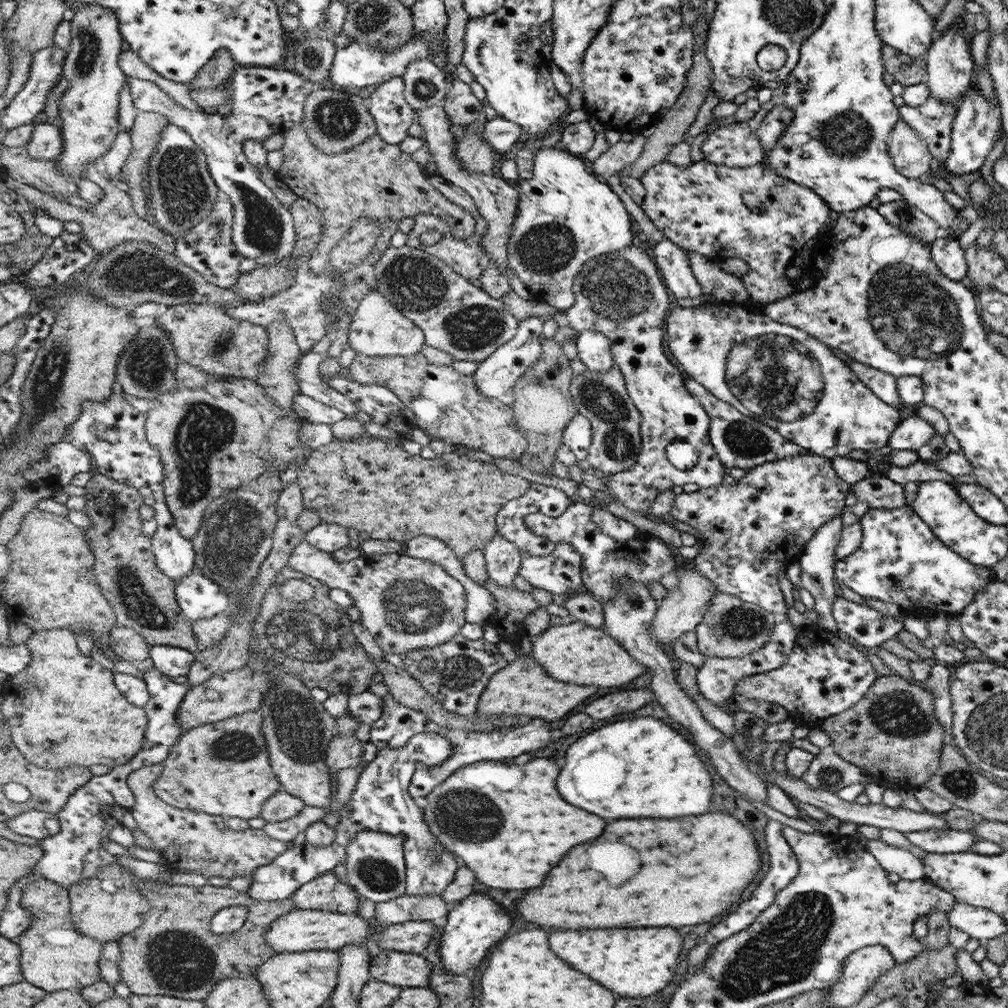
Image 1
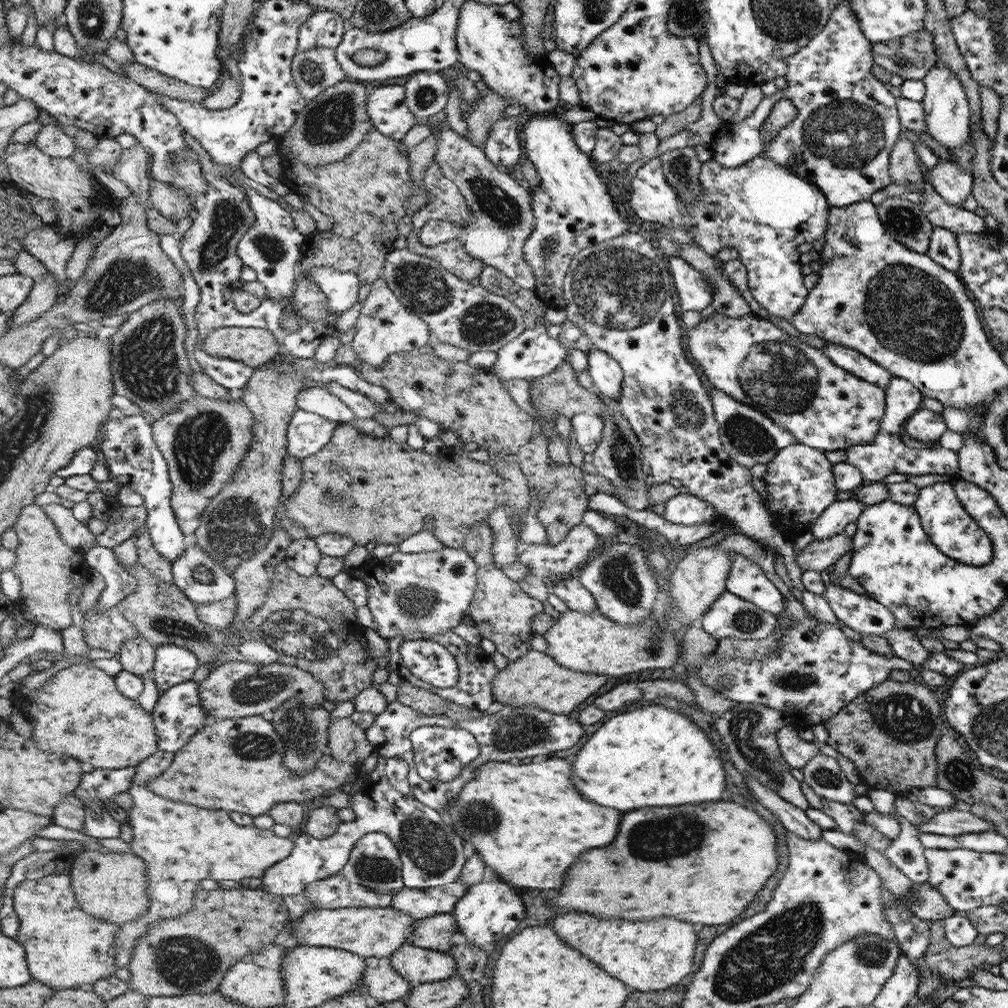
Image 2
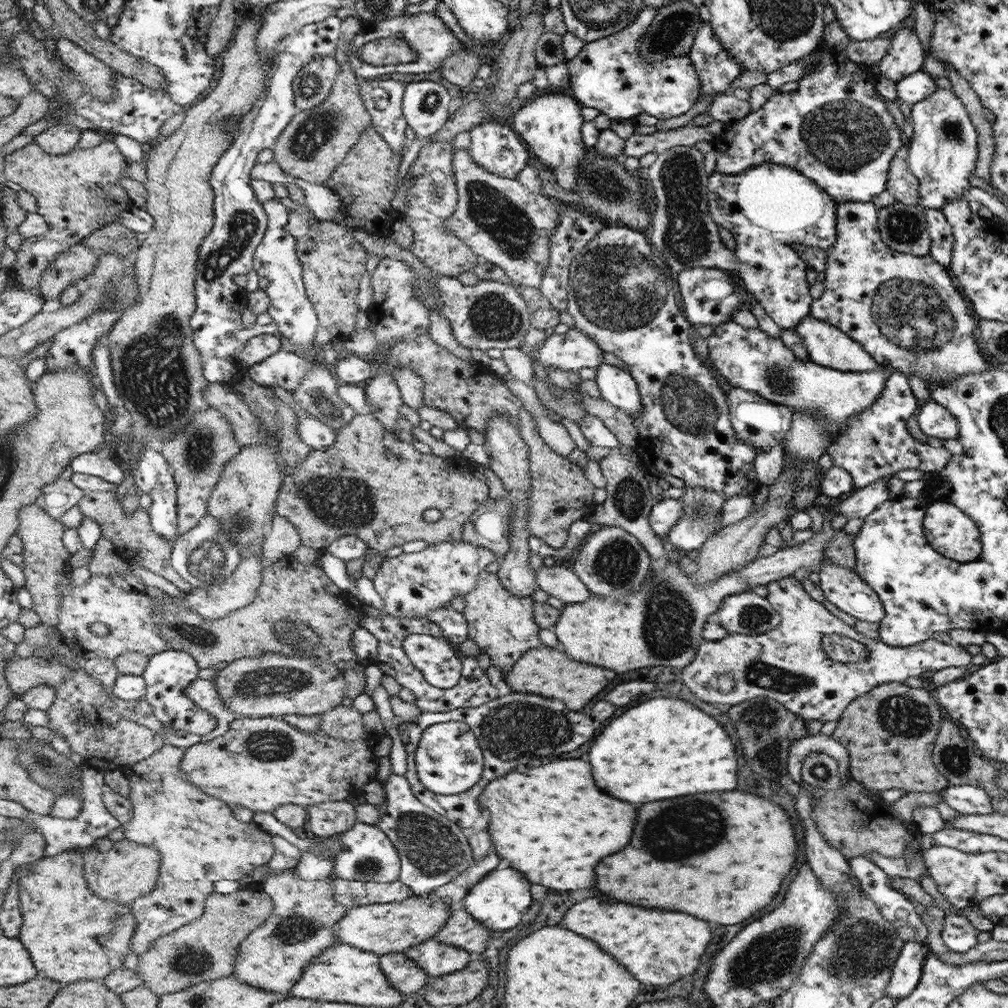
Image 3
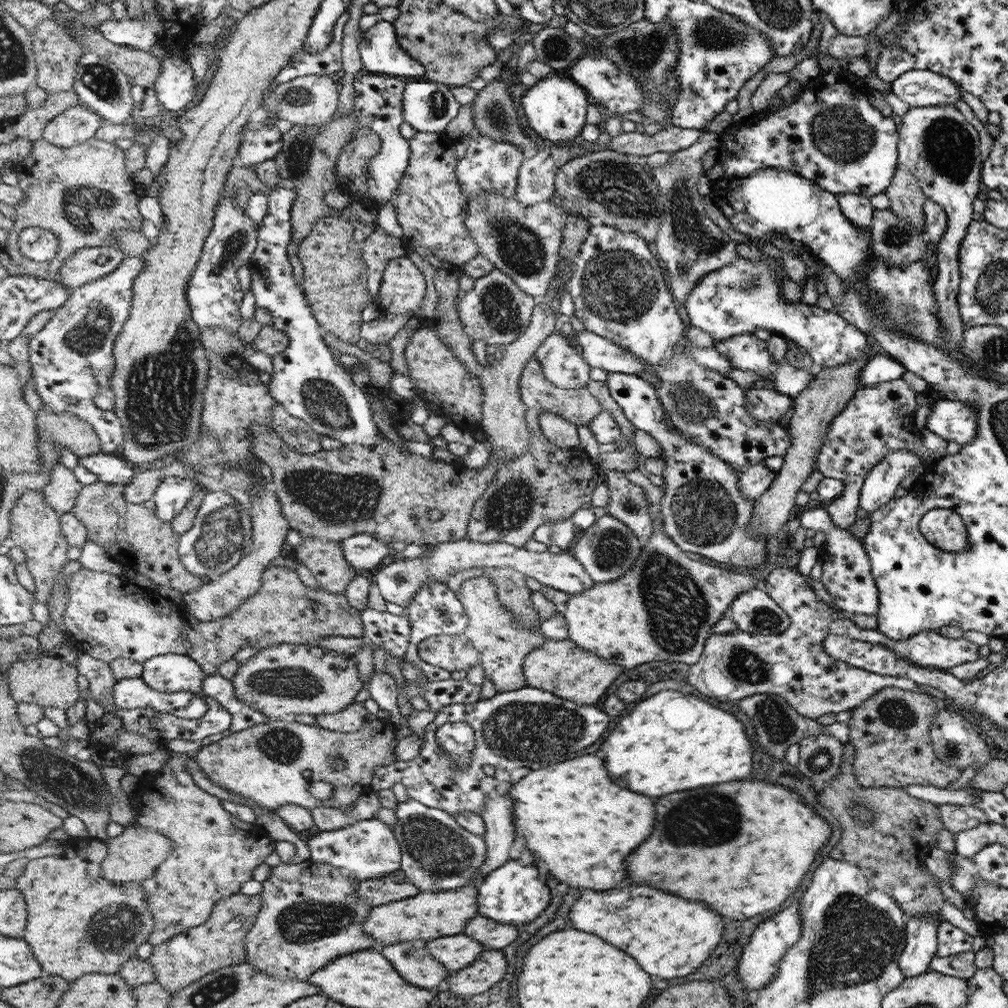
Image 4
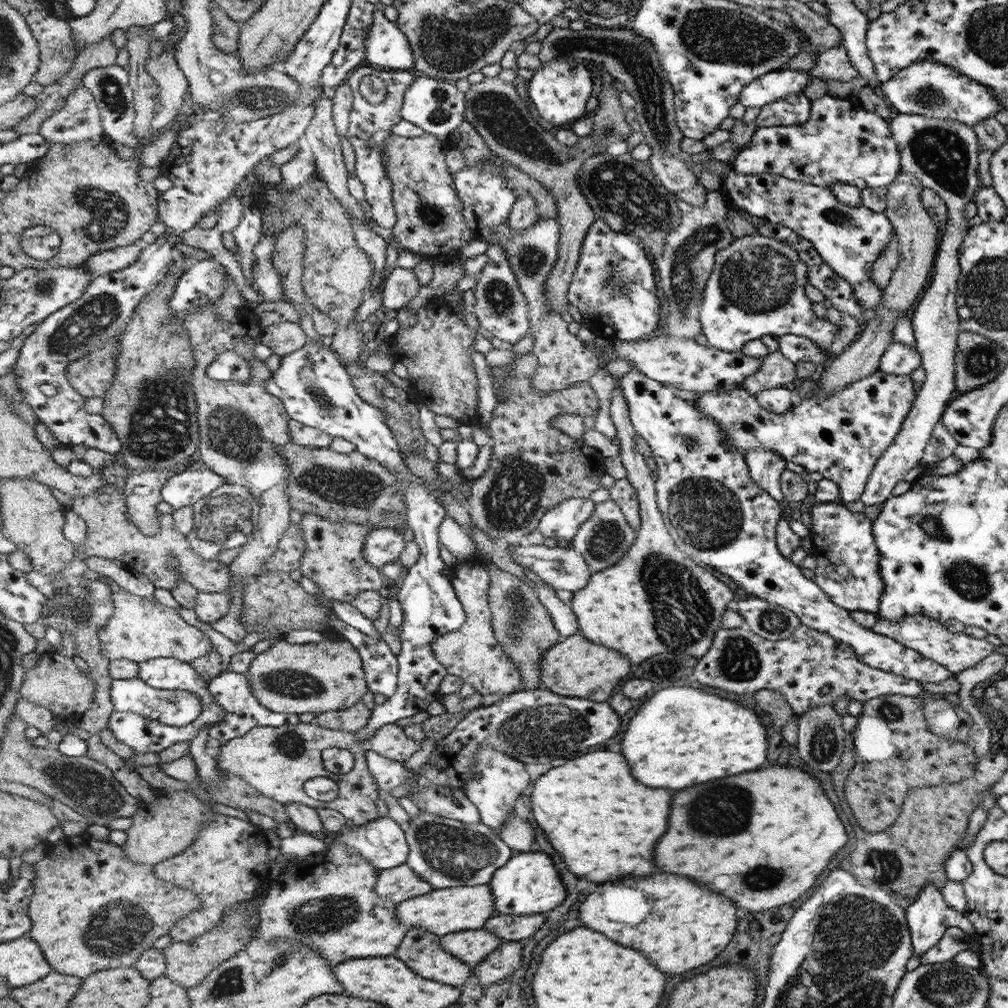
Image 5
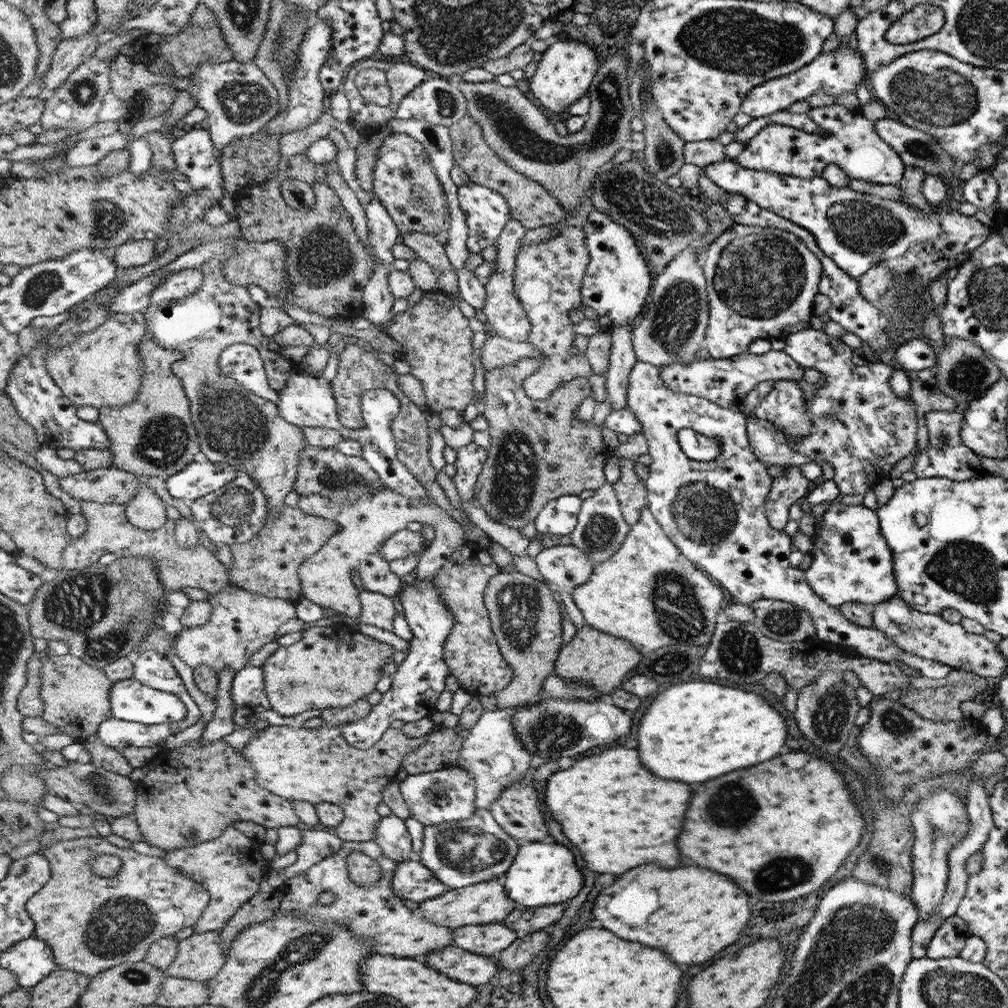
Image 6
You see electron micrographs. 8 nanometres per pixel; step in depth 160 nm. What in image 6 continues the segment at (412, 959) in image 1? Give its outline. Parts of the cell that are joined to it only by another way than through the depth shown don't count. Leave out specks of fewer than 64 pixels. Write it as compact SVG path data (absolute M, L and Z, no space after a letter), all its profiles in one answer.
M496 922L453 929L451 945L482 956L496 956L508 949L517 939L512 927Z

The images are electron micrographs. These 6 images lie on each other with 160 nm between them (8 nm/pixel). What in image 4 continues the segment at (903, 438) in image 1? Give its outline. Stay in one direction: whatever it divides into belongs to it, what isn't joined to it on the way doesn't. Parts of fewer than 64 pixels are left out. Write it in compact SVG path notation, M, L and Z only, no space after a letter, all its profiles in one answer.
M940 399L934 402L925 429L964 446L977 436L977 416L961 400Z

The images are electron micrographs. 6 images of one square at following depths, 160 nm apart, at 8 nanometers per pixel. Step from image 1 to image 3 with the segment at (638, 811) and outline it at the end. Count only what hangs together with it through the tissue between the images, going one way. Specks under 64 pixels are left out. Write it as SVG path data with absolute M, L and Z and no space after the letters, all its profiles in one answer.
M652 698L626 710L598 734L588 750L588 756L590 764L594 766L594 778L598 778L598 786L602 786L606 794L630 804L644 804L698 792L734 790L738 786L738 754L734 742L714 718L684 700Z

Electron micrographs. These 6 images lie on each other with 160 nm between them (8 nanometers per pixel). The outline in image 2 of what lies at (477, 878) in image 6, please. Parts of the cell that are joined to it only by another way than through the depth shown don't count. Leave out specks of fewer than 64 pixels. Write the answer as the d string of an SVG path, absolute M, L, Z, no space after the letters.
M379 756L376 768L370 773L364 789L356 791L350 798L350 808L355 814L355 819L346 822L341 821L337 831L328 838L318 839L306 833L294 835L291 853L284 860L279 860L264 871L264 874L261 876L262 883L260 888L276 896L289 897L294 894L300 894L304 891L305 885L315 880L321 881L322 879L340 874L348 862L354 845L365 834L370 832L387 834L398 846L401 855L402 878L406 887L424 891L425 889L450 884L458 880L461 876L462 866L466 862L463 853L464 847L462 846L464 839L452 826L444 822L436 809L429 807L413 794L408 781L409 765L405 759Z

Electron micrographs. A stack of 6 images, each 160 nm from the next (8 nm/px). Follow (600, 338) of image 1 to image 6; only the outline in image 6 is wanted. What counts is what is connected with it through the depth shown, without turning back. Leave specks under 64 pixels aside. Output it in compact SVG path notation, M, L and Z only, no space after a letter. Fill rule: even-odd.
M641 360L637 361L637 364L633 366L633 370L631 370L631 373L629 374L627 407L636 415L636 418L640 421L641 433L647 440L647 446L649 447L648 453L650 456L652 456L652 463L648 466L649 477L645 481L645 485L648 487L649 492L647 508L653 512L653 515L656 516L657 522L661 524L662 528L664 528L665 534L673 540L673 542L680 550L682 550L682 554L685 554L686 559L692 560L692 562L696 564L698 568L706 570L705 574L708 574L710 579L718 579L718 582L725 586L726 592L730 594L732 602L750 605L754 601L760 599L783 600L784 602L789 602L790 604L797 606L797 608L800 610L805 610L808 614L811 614L810 618L813 618L813 625L817 632L816 638L820 639L821 641L835 644L840 647L844 645L844 647L852 648L855 650L855 652L859 652L860 656L862 657L870 658L872 660L877 660L883 663L894 664L894 660L901 660L904 662L904 664L910 666L910 668L916 668L916 670L921 672L922 676L928 676L928 678L946 678L946 676L951 674L954 670L950 666L935 660L922 658L909 652L904 652L904 650L900 650L900 648L898 648L898 646L896 646L892 640L886 638L886 635L882 634L882 632L878 631L876 628L860 626L859 624L853 623L847 616L844 616L842 611L839 611L837 607L829 605L826 601L823 601L822 597L819 597L819 594L809 585L804 571L800 570L798 567L794 568L794 566L790 566L788 557L790 556L790 552L793 551L793 540L784 531L778 531L777 528L774 528L766 518L765 510L762 510L764 509L764 503L766 503L768 495L770 495L771 488L773 488L773 479L770 477L770 475L768 475L765 465L756 458L756 455L751 449L751 444L749 443L749 438L747 437L747 417L744 416L740 410L722 408L719 404L712 402L710 399L696 395L687 395L684 393L674 392L664 384L664 381L660 378L659 374L660 368L657 366L648 364L647 362L642 362ZM682 428L692 428L692 430L695 430L698 432L698 434L702 434L702 436L717 438L717 440L719 440L719 444L721 444L721 451L719 452L719 455L714 457L711 461L696 461L686 457L686 454L682 451L680 445L678 445L678 437L676 437L678 430L682 430Z

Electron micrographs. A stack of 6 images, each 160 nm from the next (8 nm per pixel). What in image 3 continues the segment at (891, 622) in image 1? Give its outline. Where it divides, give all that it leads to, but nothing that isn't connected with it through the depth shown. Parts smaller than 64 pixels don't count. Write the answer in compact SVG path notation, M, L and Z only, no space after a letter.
M826 560L816 571L819 586L828 602L858 621L879 624L885 618L881 598L862 580L856 570L838 567Z

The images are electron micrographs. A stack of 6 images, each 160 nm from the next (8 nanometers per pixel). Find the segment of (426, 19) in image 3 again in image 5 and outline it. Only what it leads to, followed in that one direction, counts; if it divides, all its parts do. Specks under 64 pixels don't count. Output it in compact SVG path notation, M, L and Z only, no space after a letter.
M380 9L374 10L374 24L366 38L365 64L387 71L414 69L414 55L408 38L385 18Z

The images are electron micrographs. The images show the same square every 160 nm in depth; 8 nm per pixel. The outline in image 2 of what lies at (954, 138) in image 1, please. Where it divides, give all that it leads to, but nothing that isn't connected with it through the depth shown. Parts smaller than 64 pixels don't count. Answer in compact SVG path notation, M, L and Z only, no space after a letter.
M970 138L960 150L951 152L952 160L940 162L929 173L924 173L926 183L932 183L937 193L950 204L962 207L962 202L970 198L973 188L972 155L975 140Z

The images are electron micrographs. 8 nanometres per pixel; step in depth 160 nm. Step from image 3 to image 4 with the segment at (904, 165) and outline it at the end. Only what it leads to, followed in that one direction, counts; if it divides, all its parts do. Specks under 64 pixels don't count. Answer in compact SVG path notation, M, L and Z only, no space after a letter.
M898 168L892 184L885 193L892 204L889 209L898 216L907 218L924 233L925 202L928 198L921 189L918 179L907 169Z

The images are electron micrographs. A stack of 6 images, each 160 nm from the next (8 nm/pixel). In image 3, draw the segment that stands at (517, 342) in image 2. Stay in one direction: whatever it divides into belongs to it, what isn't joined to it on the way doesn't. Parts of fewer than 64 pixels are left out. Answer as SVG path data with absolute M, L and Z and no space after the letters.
M576 327L565 334L549 331L546 339L532 353L531 362L547 366L555 366L562 370L580 370L580 368L596 368L603 362L604 351L589 337Z

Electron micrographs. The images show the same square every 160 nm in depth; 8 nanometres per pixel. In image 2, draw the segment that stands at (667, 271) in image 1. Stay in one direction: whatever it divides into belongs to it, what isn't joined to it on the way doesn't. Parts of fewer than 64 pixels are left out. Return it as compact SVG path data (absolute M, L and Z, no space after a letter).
M676 255L665 256L676 283L678 295L681 296L679 308L701 311L712 306L714 300L713 288L705 282L703 272L696 270L682 258Z

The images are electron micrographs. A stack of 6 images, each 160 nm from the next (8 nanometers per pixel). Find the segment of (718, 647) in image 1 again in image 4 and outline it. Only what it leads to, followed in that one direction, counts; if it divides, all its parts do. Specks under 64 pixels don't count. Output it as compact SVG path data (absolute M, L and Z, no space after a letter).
M763 588L747 590L730 605L731 618L738 630L749 635L776 636L792 624L787 612Z

